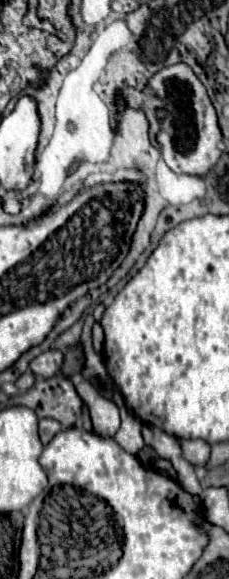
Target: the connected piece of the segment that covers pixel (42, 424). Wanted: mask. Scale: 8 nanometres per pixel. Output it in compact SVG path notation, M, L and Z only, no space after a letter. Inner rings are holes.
M41 418L39 420L39 436L43 444L49 444L49 440L55 436L55 432L61 430L61 424L57 420L51 418Z

